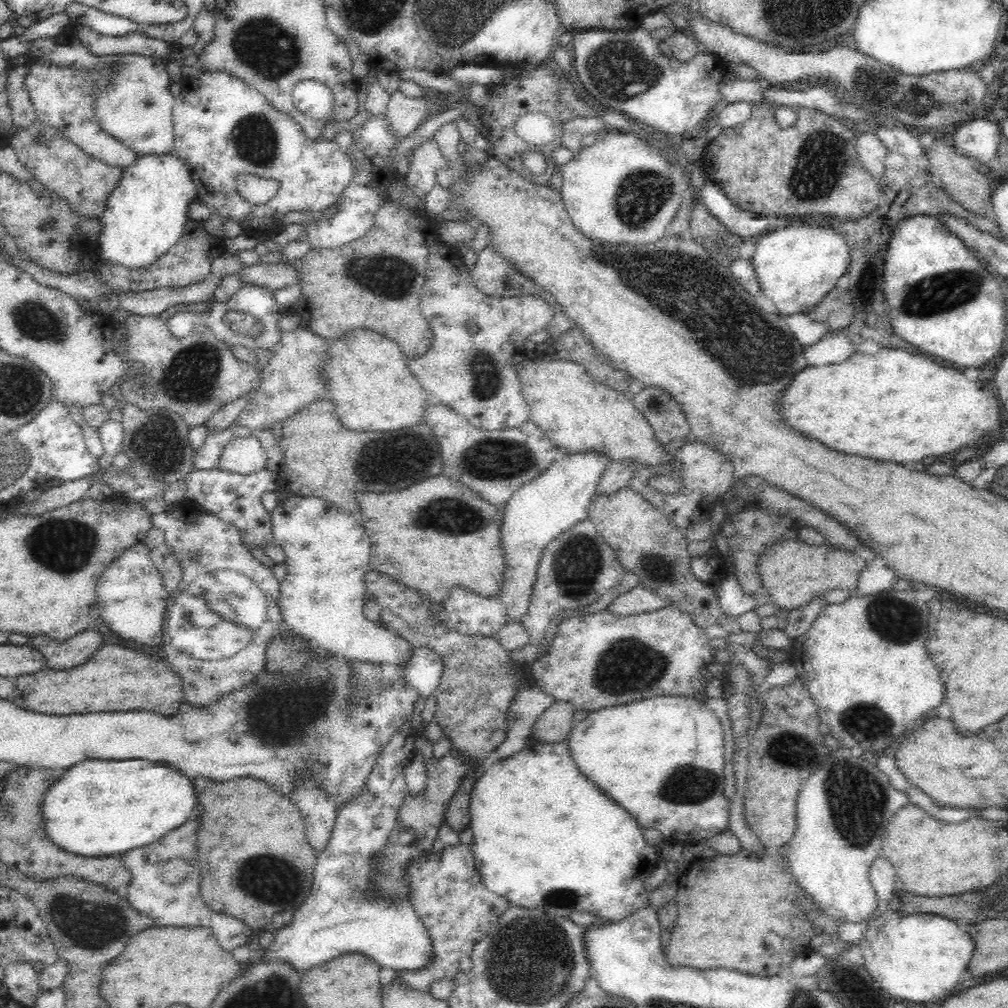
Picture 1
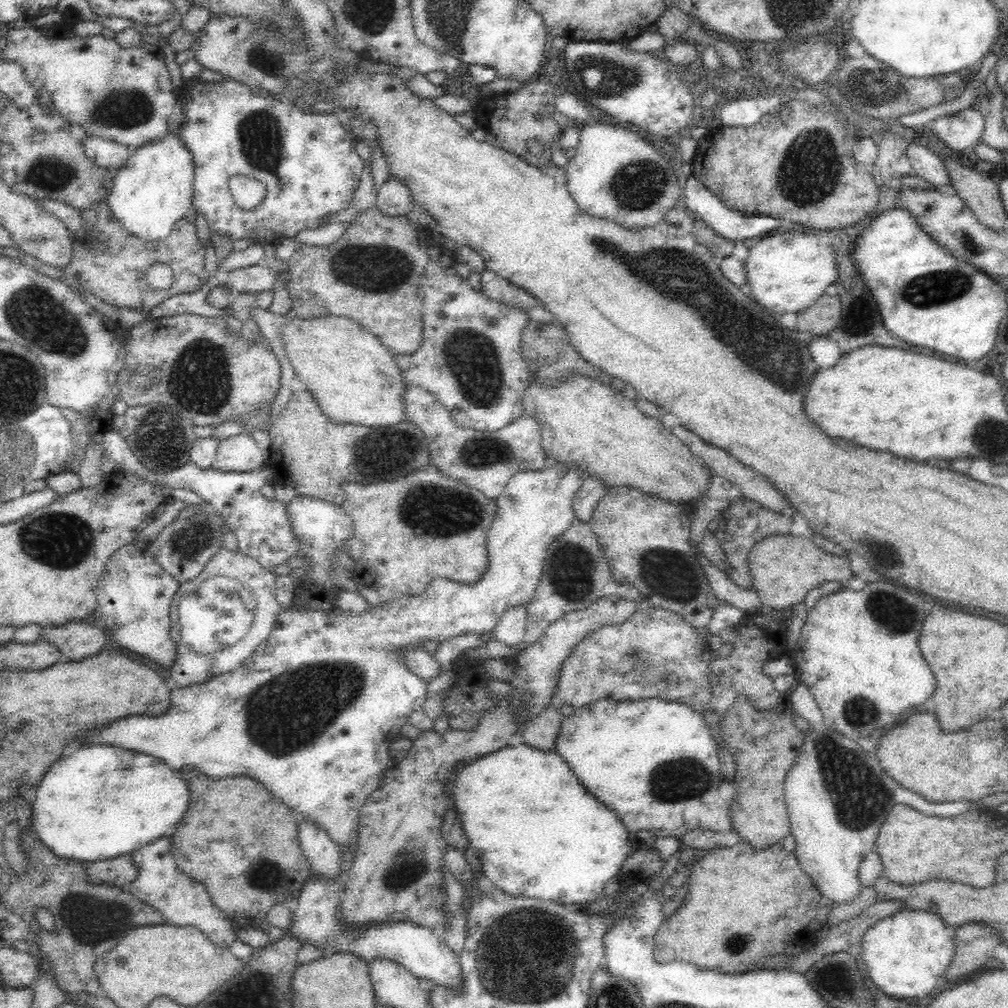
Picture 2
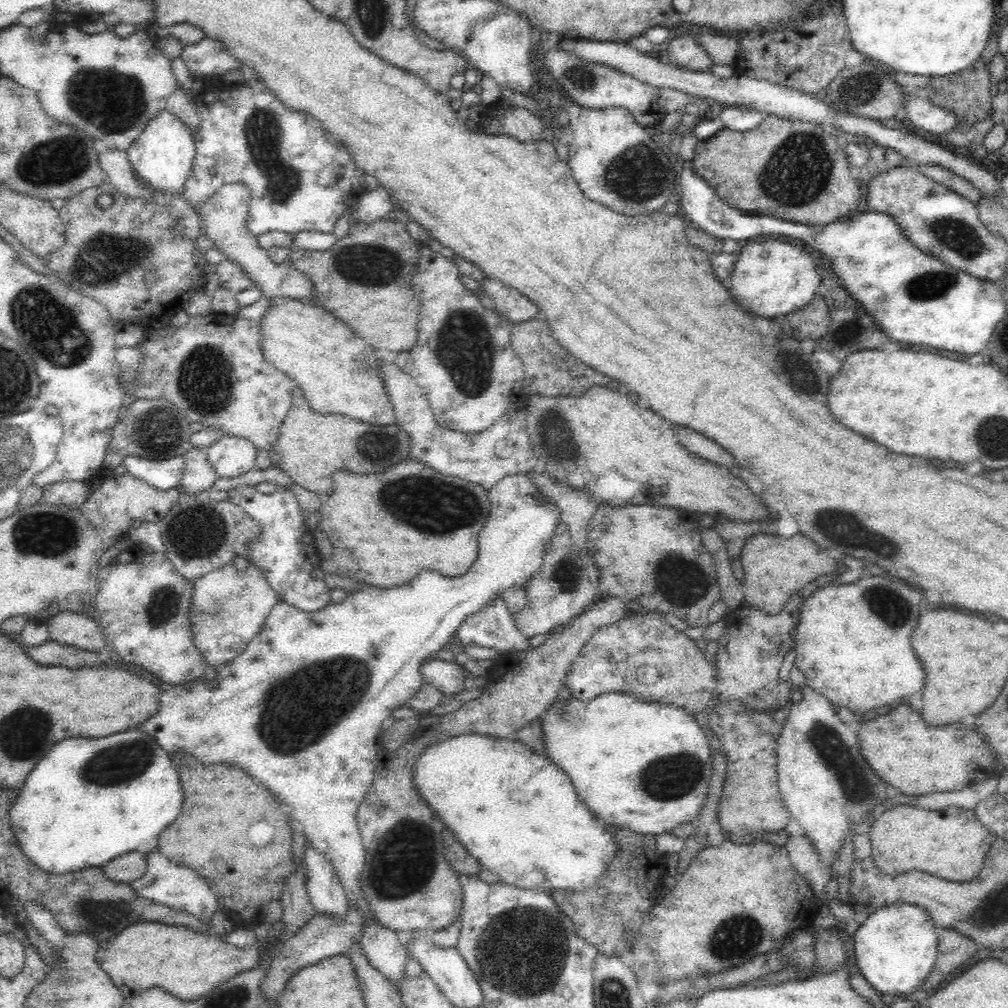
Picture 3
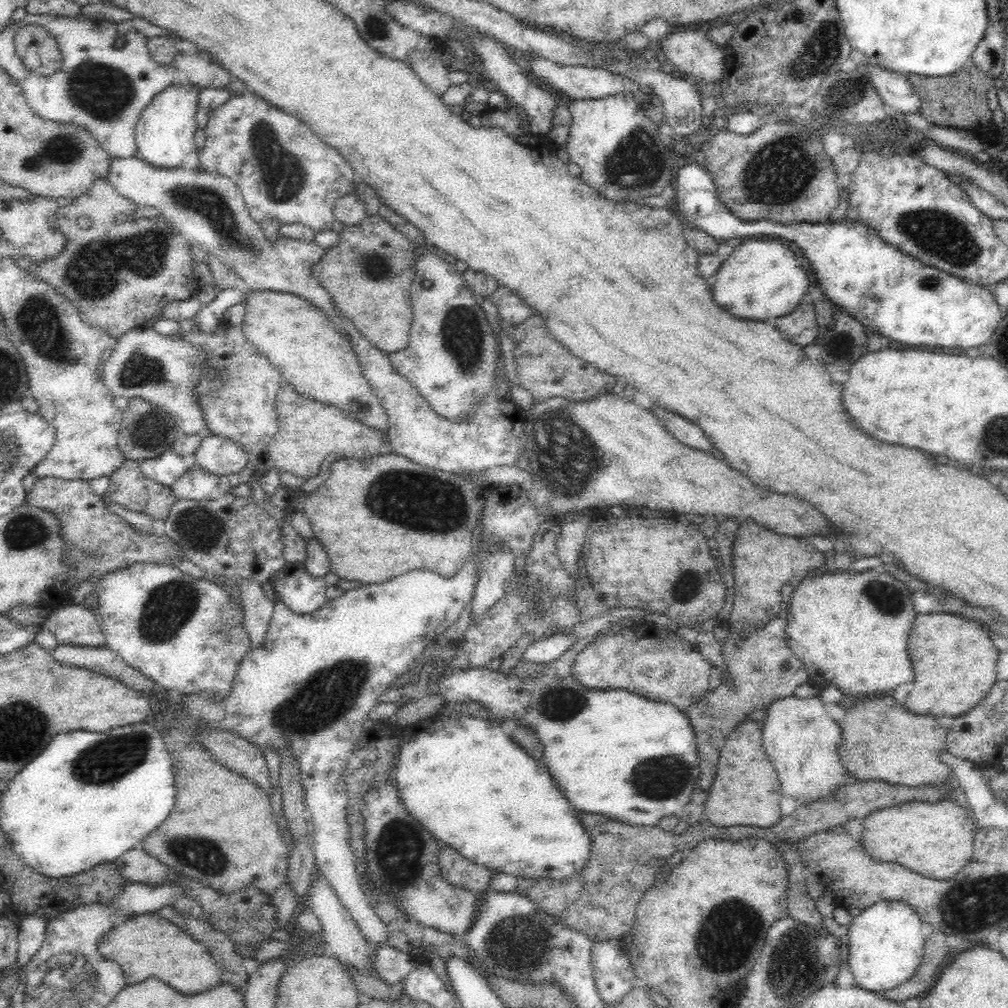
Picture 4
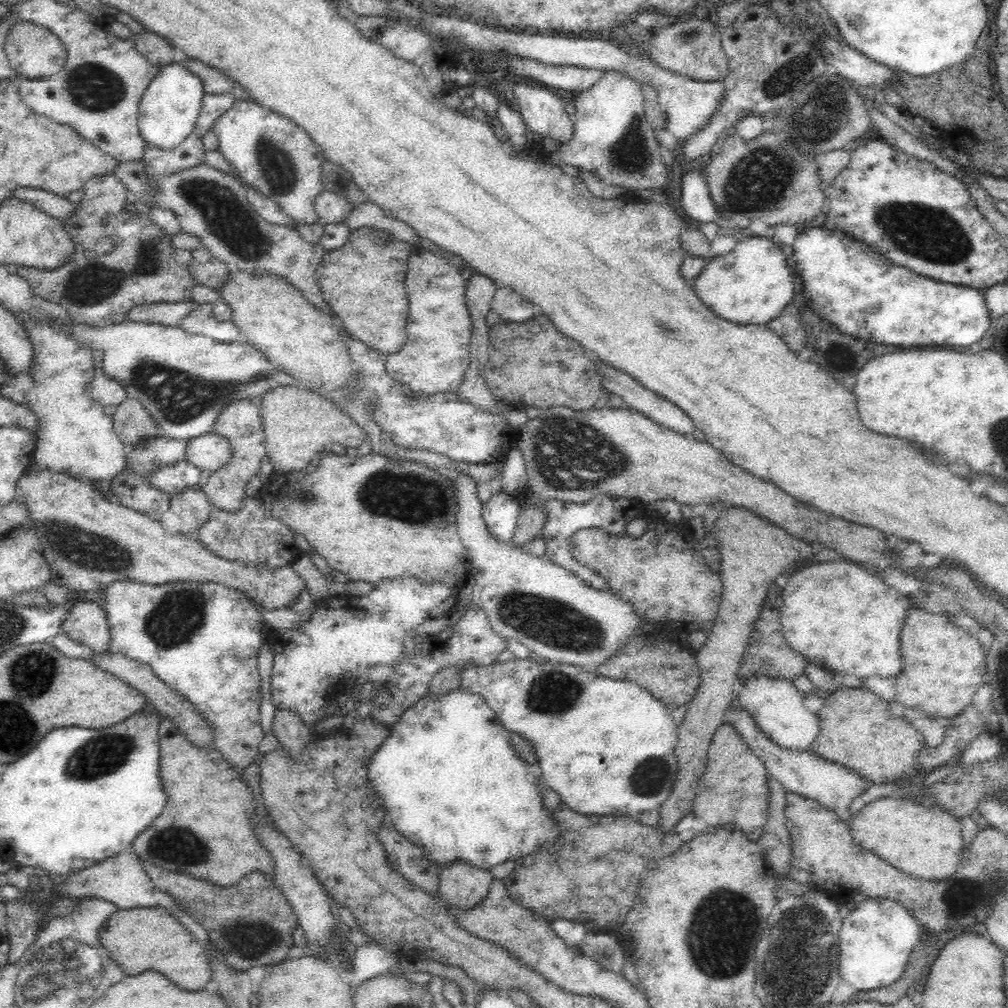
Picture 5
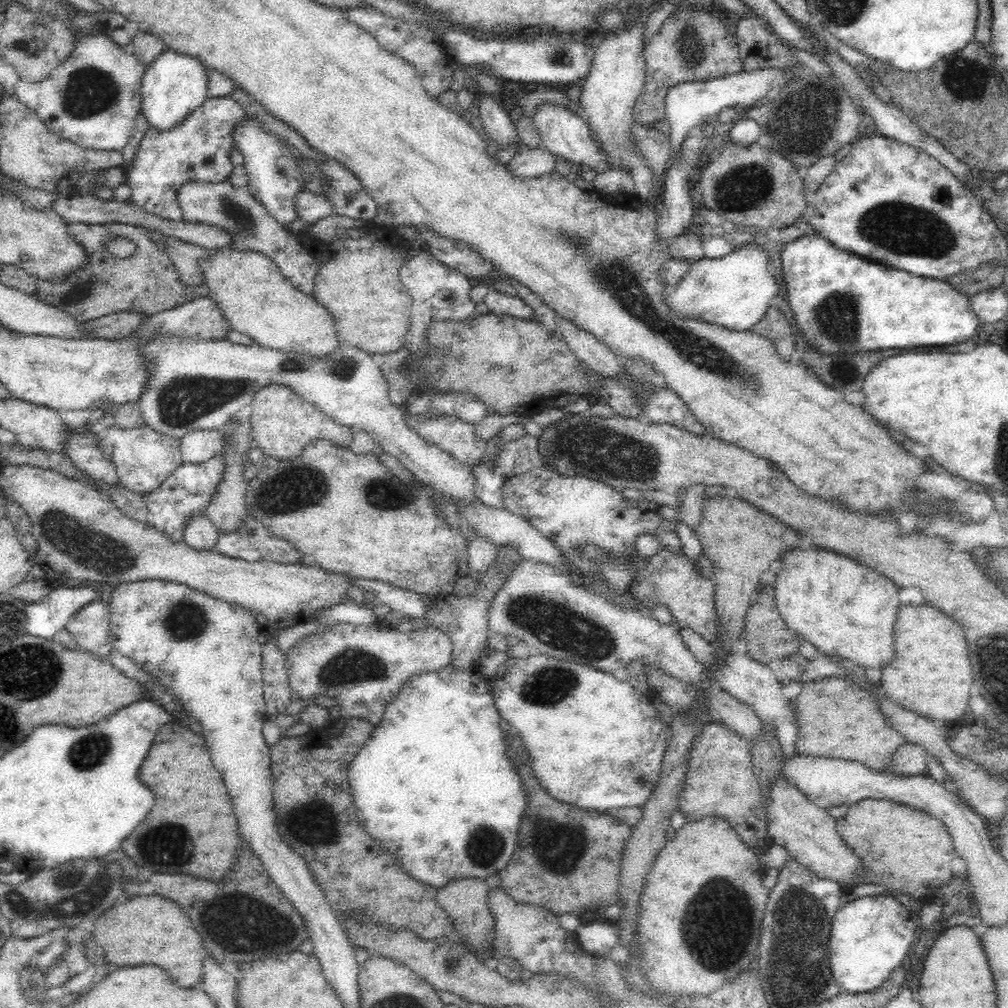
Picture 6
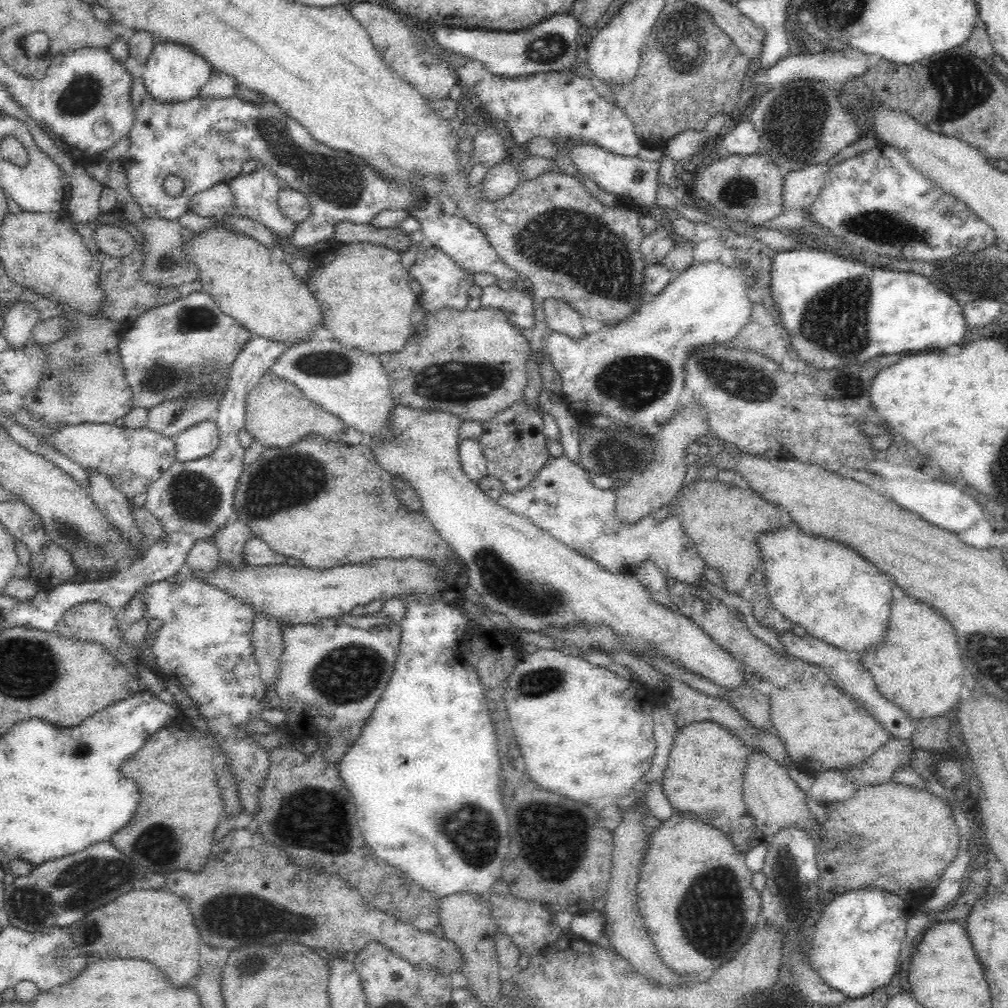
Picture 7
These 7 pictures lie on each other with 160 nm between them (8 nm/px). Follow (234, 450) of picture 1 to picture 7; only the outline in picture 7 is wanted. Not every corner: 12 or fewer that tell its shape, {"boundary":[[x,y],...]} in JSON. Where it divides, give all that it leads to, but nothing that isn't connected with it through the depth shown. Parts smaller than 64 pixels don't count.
{"boundary":[[214,420],[175,436],[177,460],[188,462],[218,448]]}

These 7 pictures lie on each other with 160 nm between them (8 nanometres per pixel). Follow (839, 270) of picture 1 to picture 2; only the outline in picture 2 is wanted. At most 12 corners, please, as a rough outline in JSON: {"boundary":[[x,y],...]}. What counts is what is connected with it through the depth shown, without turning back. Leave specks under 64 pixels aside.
{"boundary":[[768,234],[745,260],[752,298],[802,312],[838,278],[818,236]]}

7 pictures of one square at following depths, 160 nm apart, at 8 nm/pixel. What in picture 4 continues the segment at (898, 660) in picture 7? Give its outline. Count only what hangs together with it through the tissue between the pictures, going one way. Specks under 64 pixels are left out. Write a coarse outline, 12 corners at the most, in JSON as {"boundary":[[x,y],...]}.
{"boundary":[[917,614],[911,713],[959,717],[996,682],[984,626]]}

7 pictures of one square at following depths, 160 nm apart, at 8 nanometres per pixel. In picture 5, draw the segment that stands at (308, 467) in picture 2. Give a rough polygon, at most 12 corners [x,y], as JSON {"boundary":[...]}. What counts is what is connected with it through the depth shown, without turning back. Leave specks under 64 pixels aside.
{"boundary":[[304,386],[262,396],[267,458],[302,472],[326,444],[366,434]]}

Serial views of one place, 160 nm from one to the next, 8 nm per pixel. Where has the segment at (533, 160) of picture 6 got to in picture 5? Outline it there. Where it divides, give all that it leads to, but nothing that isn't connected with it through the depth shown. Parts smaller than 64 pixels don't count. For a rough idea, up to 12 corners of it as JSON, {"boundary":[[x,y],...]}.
{"boundary":[[606,71],[545,161],[628,190],[666,184],[642,86]]}

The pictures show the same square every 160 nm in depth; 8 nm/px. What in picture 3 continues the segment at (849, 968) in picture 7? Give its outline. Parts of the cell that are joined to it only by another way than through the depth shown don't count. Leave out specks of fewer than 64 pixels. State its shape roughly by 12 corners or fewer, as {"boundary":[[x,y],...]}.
{"boundary":[[915,904],[856,930],[859,972],[880,994],[914,994],[938,962],[940,929]]}

